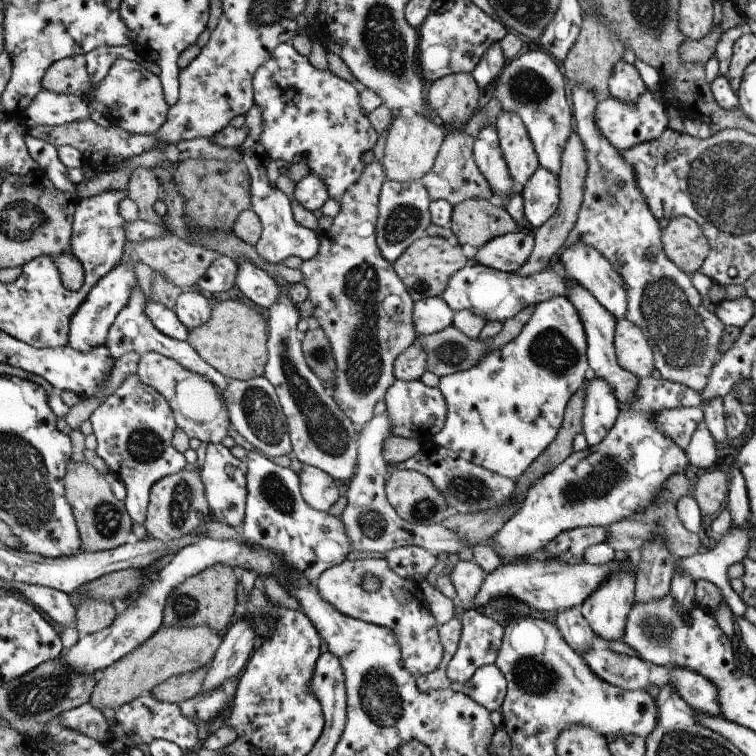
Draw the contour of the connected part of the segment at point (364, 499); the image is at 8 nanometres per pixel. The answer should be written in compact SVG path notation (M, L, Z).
M386 412L379 416L373 416L359 434L357 465L348 486L347 506L339 516L349 538L350 552L380 552L380 554L384 554L386 551L398 547L417 546L429 550L433 554L441 552L450 554L460 552L465 546L470 547L459 538L459 535L442 527L441 524L423 525L406 522L392 508L385 493L385 482L391 472L389 469L393 469L393 466L389 465L382 457L383 444L390 436L392 436L391 425Z

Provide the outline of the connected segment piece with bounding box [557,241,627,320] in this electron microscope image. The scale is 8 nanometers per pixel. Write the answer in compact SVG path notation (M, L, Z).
M585 242L574 243L571 247L566 247L557 259L567 271L567 276L580 283L594 298L618 319L624 319L627 309L627 292L621 274L600 254L593 246Z

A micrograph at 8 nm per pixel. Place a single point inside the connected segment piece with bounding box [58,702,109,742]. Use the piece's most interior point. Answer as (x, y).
(86, 719)

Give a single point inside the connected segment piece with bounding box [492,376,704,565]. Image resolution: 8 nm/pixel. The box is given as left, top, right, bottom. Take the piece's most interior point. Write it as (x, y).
(599, 485)

